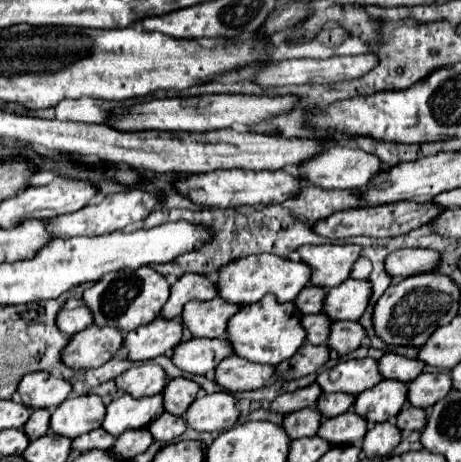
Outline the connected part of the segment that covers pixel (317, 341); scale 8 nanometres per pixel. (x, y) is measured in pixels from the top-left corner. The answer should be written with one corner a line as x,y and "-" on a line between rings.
304,315
304,329
308,331
308,341
312,345
324,345
330,337
332,319
328,315

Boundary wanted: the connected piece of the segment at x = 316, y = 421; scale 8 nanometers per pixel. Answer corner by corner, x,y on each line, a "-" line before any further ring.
300,409
294,413
288,413
284,417
284,429
290,435
290,439
302,439
312,437
322,425
322,413
318,409

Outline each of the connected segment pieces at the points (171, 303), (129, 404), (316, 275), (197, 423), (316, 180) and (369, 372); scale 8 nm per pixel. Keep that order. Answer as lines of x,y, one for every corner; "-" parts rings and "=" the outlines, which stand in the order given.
188,273
182,275
174,285
172,285
172,293
170,299
164,305
162,317
164,319
174,319
182,315
182,309
186,305
186,301
190,299
200,299
200,301
208,301
218,297
218,287
214,281
210,281
204,275
198,273
=
124,393
118,399
112,399
112,403
106,407
106,419
102,427
110,435
118,437
128,429
148,427
148,423
152,423
152,419
158,419
162,413
164,413
162,393
142,399
=
304,245
298,253
312,267
312,283
330,289
350,277
360,251
360,245
=
228,391
198,397
186,413
188,427
196,431
228,431
238,423
238,399
=
332,145
330,149
322,151
308,163
300,165
300,175
308,183
318,185
322,189
360,189
364,191
364,187
368,187
372,177
376,177
380,171
384,171
384,163
376,155
366,153
362,149
348,149
340,145
=
364,357
364,359
350,359
338,363
336,367
322,371
316,383
326,393
342,391
342,393
360,395
362,391
378,385
382,379
384,377
378,369
378,361
374,361
372,357

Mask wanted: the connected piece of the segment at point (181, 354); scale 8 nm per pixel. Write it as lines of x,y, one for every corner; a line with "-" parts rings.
194,337
174,349
172,361
176,367
196,375
210,375
226,357
232,357
232,343
228,339
200,339

